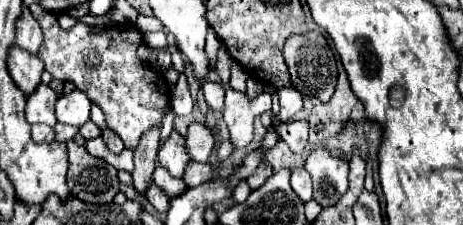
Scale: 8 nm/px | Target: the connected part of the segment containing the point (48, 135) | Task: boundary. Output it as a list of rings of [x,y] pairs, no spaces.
[[[33,124],[33,128],[31,128],[31,138],[33,138],[33,142],[37,142],[37,144],[51,144],[53,140],[55,140],[55,132],[53,132],[53,128],[51,126],[47,126],[47,124]]]

